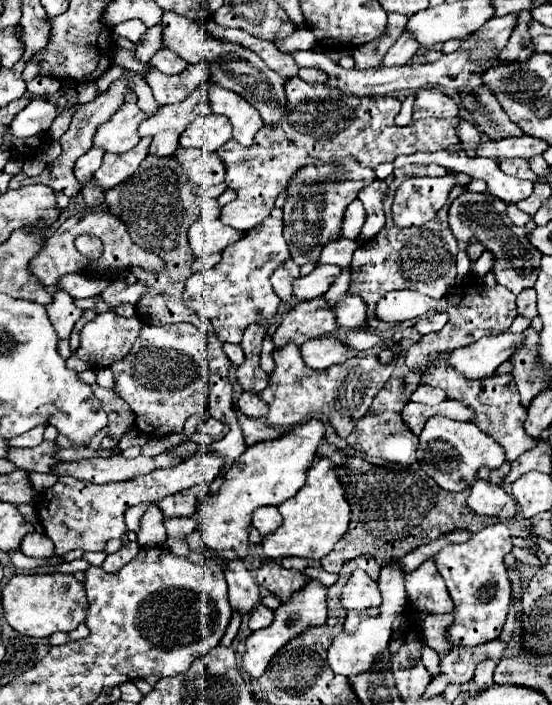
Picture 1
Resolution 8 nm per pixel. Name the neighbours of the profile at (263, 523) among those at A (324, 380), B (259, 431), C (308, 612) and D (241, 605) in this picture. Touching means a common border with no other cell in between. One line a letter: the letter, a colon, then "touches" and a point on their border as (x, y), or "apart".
A: apart
B: apart
C: apart
D: apart

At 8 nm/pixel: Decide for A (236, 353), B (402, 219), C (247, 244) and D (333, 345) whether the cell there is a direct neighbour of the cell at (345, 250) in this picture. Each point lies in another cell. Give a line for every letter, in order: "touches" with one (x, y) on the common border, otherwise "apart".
A: apart
B: apart
C: apart
D: apart

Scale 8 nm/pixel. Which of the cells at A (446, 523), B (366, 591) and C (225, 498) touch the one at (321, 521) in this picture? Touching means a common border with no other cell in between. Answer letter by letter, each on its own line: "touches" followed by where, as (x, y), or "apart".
A: touches (349, 508)
B: apart
C: touches (302, 486)

